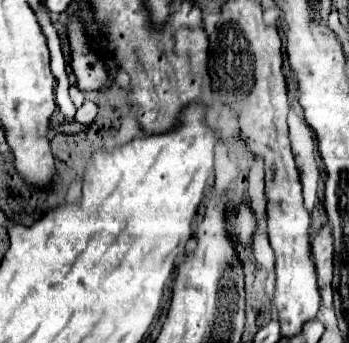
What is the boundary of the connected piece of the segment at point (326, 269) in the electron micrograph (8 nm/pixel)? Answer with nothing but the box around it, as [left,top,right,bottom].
[311,228,333,308]

